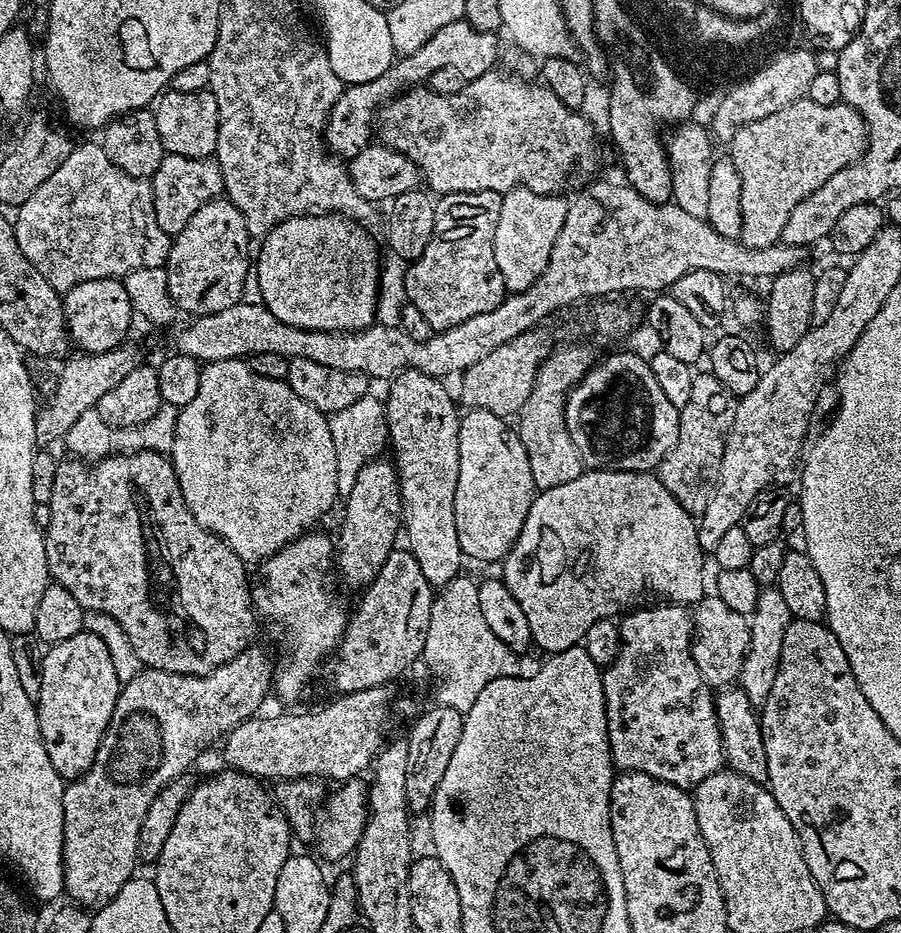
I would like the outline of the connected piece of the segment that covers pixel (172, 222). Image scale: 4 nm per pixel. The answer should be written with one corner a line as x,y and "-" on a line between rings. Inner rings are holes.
165,154
150,183
154,218
158,218
158,226
162,226
162,230
166,230
170,237
180,233
182,226
194,218
194,210
198,210
198,206
217,199
224,190
222,170
212,156
186,158
182,154

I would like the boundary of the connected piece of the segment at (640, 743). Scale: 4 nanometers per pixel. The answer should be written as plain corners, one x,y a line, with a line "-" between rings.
653,604
635,609
619,621
620,649
618,658
603,669
604,678
604,705
606,706
606,726
608,727
608,741
610,742
610,754
613,765
620,772
641,772
650,774
650,778
658,778
662,782
670,782
674,786
685,790
695,789
696,785
710,778
710,774
721,771
725,767
724,747
722,746
722,734
716,717
716,698
713,689
702,678
702,670
694,662
692,653
692,612
683,604

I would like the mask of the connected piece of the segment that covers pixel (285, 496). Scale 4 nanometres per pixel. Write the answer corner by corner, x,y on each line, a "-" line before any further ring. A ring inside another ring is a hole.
243,359
204,364
200,373
202,382
198,382
198,394
176,413
174,446
170,453
172,465
178,474
178,486
182,490
182,498
186,498
186,506
190,506
190,514
198,518
200,525
213,532
215,536
221,536
226,546
230,546
230,550
238,554
238,558
242,558
245,562
269,560
278,550
282,550
290,542
294,542
299,536
309,531
315,525
312,523
322,519
335,506
336,496
341,495
338,454
334,454
334,438
330,438
328,416
314,410
310,402
298,398
298,394
290,390
287,382
274,378
262,378
262,374
254,374
252,367

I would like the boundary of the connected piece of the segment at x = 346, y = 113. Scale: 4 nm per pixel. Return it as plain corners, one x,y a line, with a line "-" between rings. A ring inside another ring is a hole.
464,19
450,22
450,26
442,26
426,46
414,50
414,54
406,54
391,61
386,70
374,82
369,84
350,84
334,102
324,124
324,142
329,153
340,158
350,158
358,154
374,140
374,121
378,109
401,92
423,85
434,74
434,70
442,70
442,66
456,68
458,74
467,82
477,80
482,74
493,71
497,67
496,59
500,56
500,44
497,33
474,30

